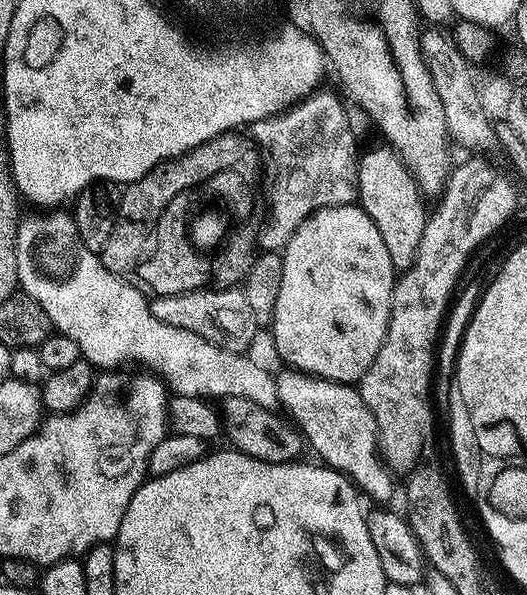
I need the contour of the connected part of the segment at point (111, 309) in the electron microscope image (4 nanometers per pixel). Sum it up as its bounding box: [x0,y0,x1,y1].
[16,209,280,411]

